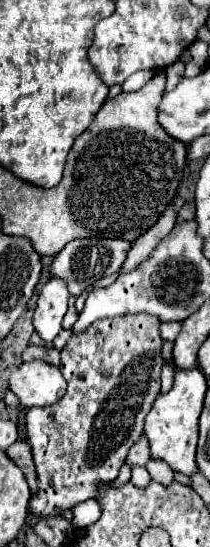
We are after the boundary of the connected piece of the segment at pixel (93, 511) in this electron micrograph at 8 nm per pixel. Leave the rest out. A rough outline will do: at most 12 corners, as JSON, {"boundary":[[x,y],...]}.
{"boundary":[[95,499],[75,503],[71,525],[91,525],[99,519]]}

